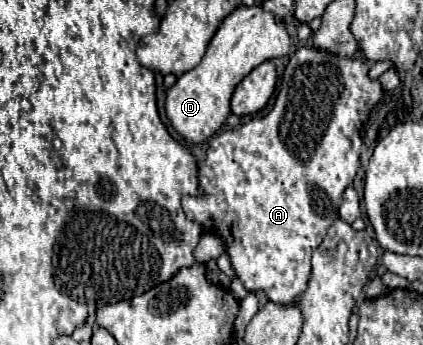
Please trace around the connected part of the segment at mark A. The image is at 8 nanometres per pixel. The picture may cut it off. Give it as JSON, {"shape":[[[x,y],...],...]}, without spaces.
{"shape":[[[299,47],[283,73],[281,79],[281,89],[275,97],[275,103],[271,107],[271,111],[263,117],[255,117],[249,123],[231,129],[231,131],[223,131],[219,135],[215,135],[209,141],[209,149],[207,149],[207,157],[203,161],[203,165],[199,165],[197,171],[197,179],[199,179],[199,191],[203,193],[201,197],[189,197],[185,195],[181,199],[183,211],[187,215],[189,221],[201,225],[203,233],[215,233],[217,237],[223,239],[225,243],[225,251],[231,259],[231,265],[237,273],[237,277],[245,283],[247,291],[265,291],[269,301],[275,303],[295,303],[297,297],[305,291],[307,283],[309,283],[309,275],[311,275],[311,253],[321,245],[323,237],[327,235],[327,229],[331,227],[331,223],[339,217],[339,205],[343,199],[343,191],[347,189],[347,185],[352,184],[361,163],[359,163],[359,151],[361,151],[361,133],[359,127],[363,123],[363,119],[369,115],[369,111],[373,109],[373,105],[381,99],[383,89],[379,81],[371,81],[367,77],[369,65],[363,59],[347,59],[347,57],[339,57],[339,55],[331,55],[327,51],[319,51],[315,47]]]}

